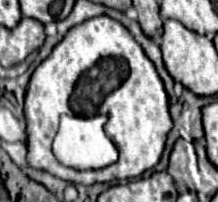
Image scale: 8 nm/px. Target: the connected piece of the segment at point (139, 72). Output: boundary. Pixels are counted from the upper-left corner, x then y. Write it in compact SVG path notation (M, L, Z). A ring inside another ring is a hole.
M110 16L90 18L70 28L64 40L54 46L52 54L34 70L30 78L24 102L24 116L28 124L28 164L32 168L50 172L52 176L62 178L66 182L84 186L142 176L146 170L154 168L160 162L166 136L172 130L168 96L162 86L162 80L158 78L158 72L154 70L154 64L150 62L142 46L134 42L134 36ZM112 80L116 80L116 84L112 84ZM98 106L100 112L110 118L110 140L118 146L120 158L118 162L102 170L72 170L58 162L58 158L52 154L52 138L54 130L58 130L58 120L62 114L80 114L76 112L76 108L88 110Z

